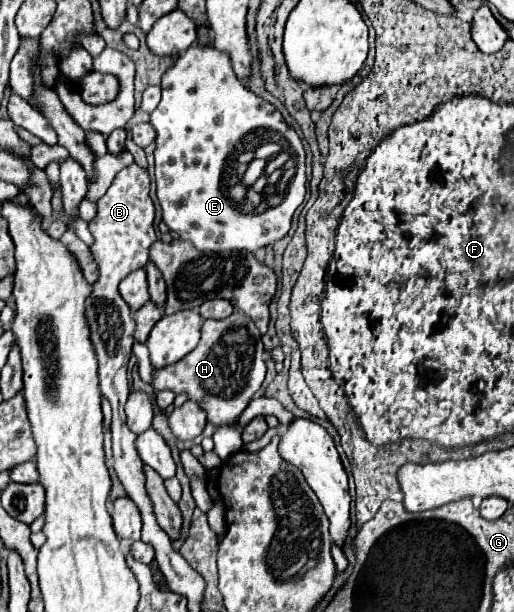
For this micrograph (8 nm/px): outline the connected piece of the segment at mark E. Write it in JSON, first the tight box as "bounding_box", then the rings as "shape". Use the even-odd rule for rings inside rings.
{"bounding_box":[151,45,305,253],"shape":[[[193,45],[181,53],[165,73],[161,89],[163,97],[151,113],[151,125],[157,131],[155,181],[165,225],[199,251],[237,249],[255,253],[283,239],[291,227],[295,209],[305,197],[305,149],[295,129],[283,121],[283,115],[269,101],[245,89],[233,73],[229,57],[213,47]],[[263,143],[283,143],[283,157],[291,159],[281,169],[267,175],[265,187],[255,191],[255,185],[243,183],[243,175],[255,159],[257,147]]]}

